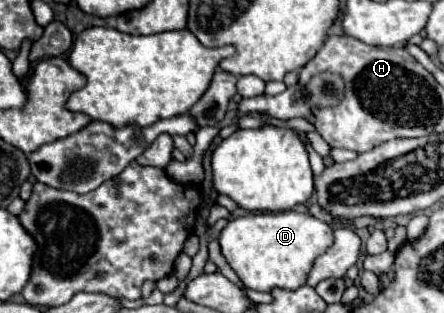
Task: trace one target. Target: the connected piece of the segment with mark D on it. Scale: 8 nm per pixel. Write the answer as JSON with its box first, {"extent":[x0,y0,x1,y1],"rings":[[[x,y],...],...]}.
{"extent":[219,213,333,291],"rings":[[[251,213],[229,219],[219,235],[221,253],[243,281],[255,291],[271,291],[273,287],[297,289],[305,285],[313,259],[333,243],[333,231],[327,223],[307,213]]]}

